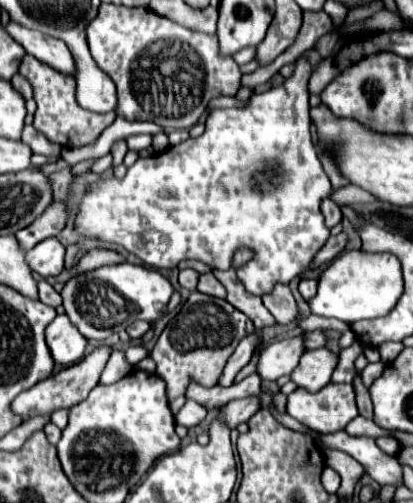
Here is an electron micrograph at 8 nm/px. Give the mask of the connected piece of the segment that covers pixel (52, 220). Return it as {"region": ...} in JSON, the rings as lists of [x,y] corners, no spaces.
{"region":[[[53,201],[45,213],[41,217],[37,217],[29,227],[17,231],[19,235],[19,243],[23,243],[23,247],[31,249],[35,247],[35,243],[47,239],[47,237],[55,237],[63,225],[65,225],[65,205],[61,201]]]}

